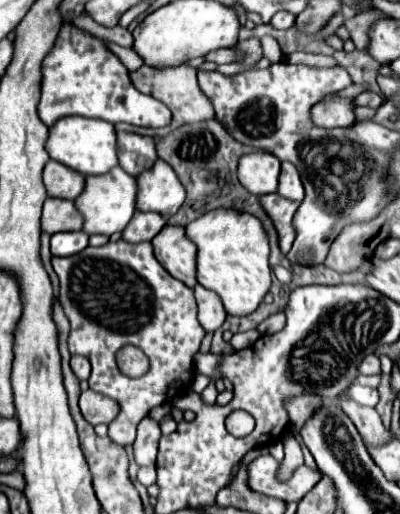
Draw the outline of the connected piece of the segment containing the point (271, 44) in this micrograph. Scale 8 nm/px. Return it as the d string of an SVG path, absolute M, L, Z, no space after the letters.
M267 37L261 39L263 57L267 58L272 64L281 61L283 54L276 39Z

